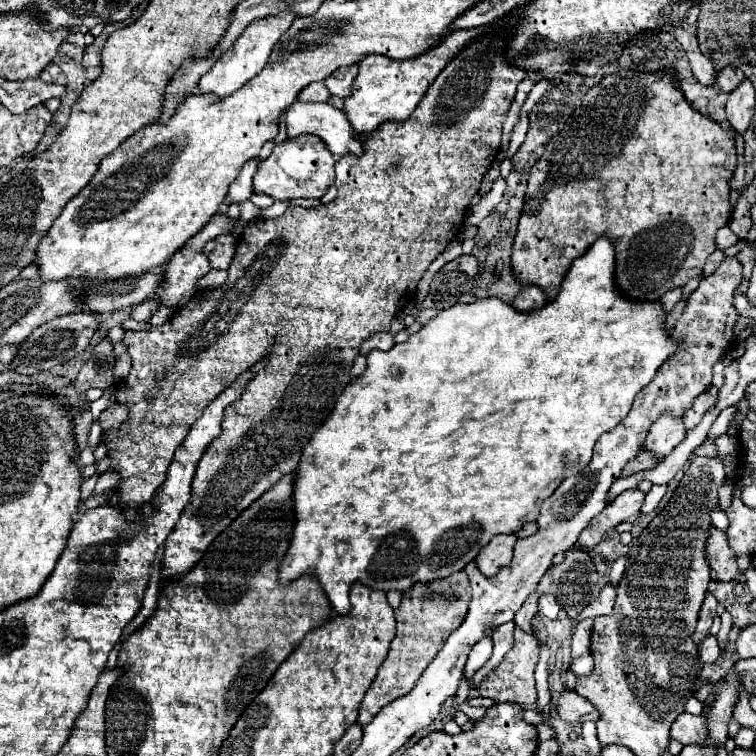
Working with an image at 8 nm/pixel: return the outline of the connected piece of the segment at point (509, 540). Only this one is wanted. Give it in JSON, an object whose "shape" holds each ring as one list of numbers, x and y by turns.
{"shape":[[501,534,501,536,493,536,491,542,479,550,475,564,479,568,481,574,485,574,487,578,495,576,501,568,505,568,511,558,513,558,513,546,517,542,515,534]]}

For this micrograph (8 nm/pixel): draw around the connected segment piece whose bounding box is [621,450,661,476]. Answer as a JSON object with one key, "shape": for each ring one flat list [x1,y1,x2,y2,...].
{"shape":[[641,450,641,452,637,454,637,458,633,458,633,460,629,460,629,462,625,464,625,468,623,468,621,474,623,474,623,476,631,476,631,474,637,474,637,472,647,472,647,470,653,470,659,462,661,462,659,456]]}

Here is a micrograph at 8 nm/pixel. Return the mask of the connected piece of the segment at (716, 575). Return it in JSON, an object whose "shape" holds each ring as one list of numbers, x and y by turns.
{"shape":[[709,526,709,538,705,542,705,558,711,568,713,580,719,582,735,582,739,576,737,568,737,554,731,550,727,542,727,534]]}

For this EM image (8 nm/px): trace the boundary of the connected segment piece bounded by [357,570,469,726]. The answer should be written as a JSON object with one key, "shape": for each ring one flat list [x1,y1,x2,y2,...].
{"shape":[[463,570,443,580,413,586,413,590,407,590,403,594,401,606,395,610,397,634,389,646,385,662,377,672,377,678,373,680,371,688,367,690,361,702,357,724,367,726,383,706,407,694,415,686,419,676,425,672,425,668,431,664,431,660,445,644,449,630,453,630,453,626,457,626,457,622,465,618,467,608,469,608,469,578]]}

